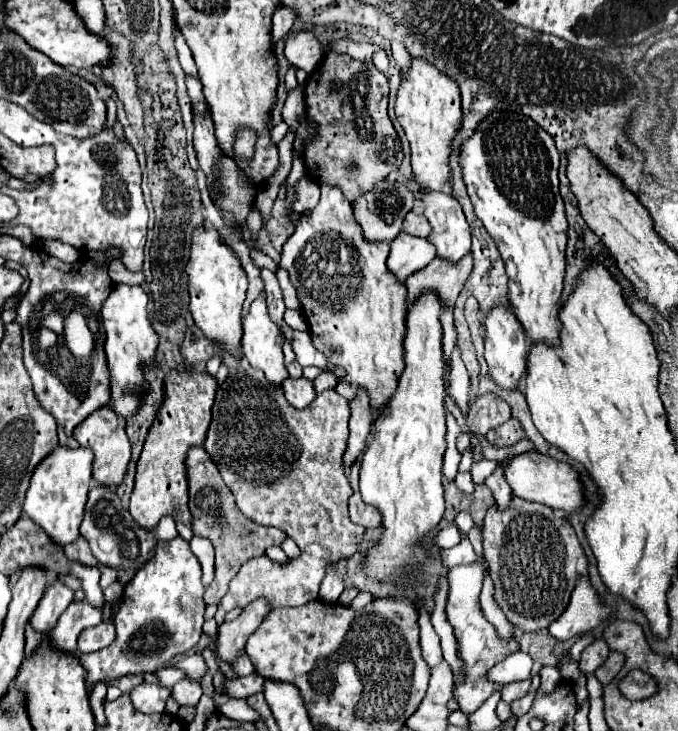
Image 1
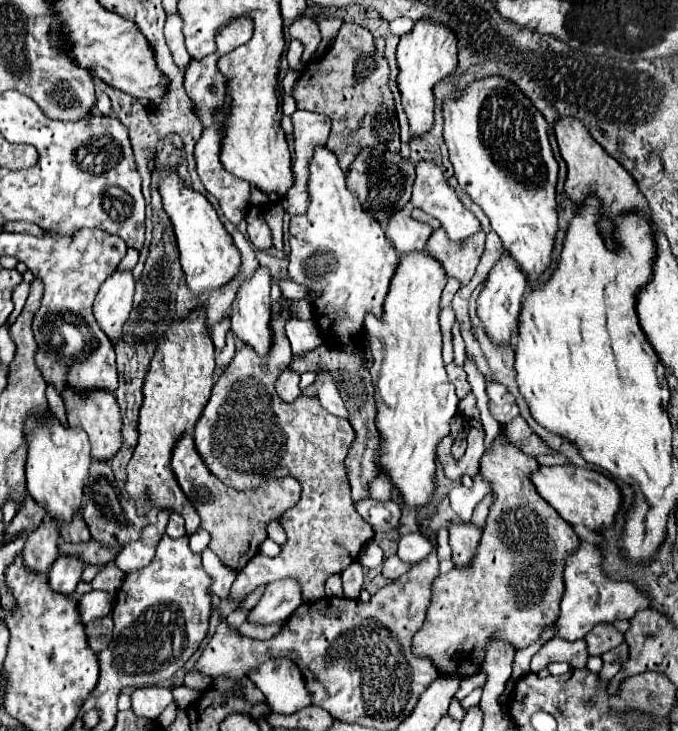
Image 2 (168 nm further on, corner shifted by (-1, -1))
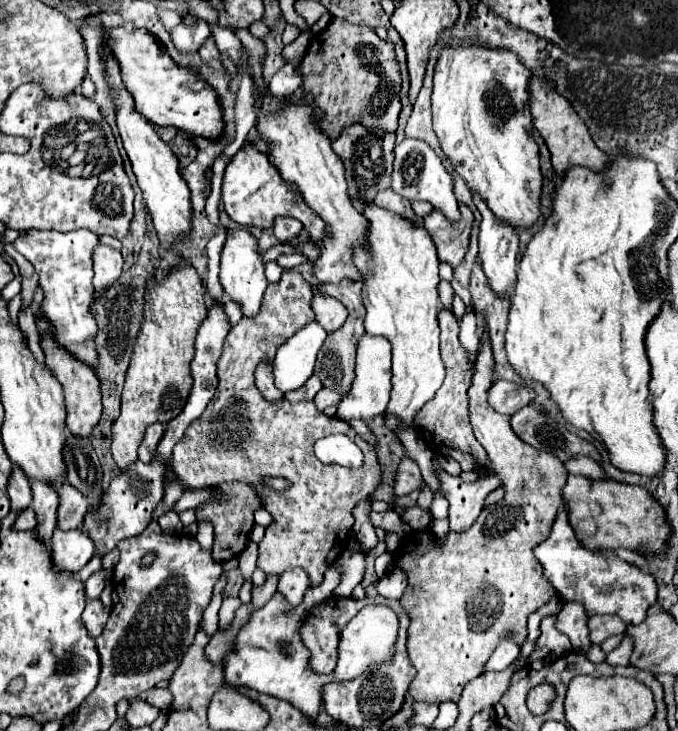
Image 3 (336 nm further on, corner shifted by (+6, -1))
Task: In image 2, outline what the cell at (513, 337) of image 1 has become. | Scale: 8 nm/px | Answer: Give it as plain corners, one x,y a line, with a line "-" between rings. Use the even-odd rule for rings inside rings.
504,253
498,259
498,263
490,269
484,289
478,295
478,315
486,325
486,331
494,343
510,343
510,337
518,323
518,313
520,313
526,285
528,285
528,279
522,273
520,265
516,265
516,259
510,253

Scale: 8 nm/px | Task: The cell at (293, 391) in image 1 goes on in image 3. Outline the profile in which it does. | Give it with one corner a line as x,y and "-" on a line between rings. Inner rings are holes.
259,365
257,373
255,373
255,381
257,381
257,387
261,391
261,395
271,401
271,403
277,403
283,393
275,387
275,379
273,379
273,367
271,365

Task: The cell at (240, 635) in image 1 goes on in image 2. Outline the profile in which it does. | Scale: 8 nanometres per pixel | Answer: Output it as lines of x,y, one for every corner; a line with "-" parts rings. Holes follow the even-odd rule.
280,579
266,587
260,603
250,611
248,621
254,625
270,625
288,619
304,603
300,583
296,579

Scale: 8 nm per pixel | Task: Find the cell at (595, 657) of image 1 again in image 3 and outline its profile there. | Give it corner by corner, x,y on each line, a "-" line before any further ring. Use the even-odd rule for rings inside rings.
593,615
589,617
589,641
601,645
605,639
613,635
625,633
625,623
613,615

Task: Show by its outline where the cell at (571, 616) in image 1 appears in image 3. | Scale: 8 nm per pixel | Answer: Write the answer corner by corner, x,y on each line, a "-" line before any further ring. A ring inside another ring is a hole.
563,507
563,511
557,515
557,521
553,523
551,535
535,549
535,557
543,565
543,577
557,589
557,595
563,603
581,603
589,617
597,613
609,613
621,615
627,625
641,623
647,609
657,603
657,583
653,575
645,573
637,565
621,561
611,551
599,551
597,559
597,551
587,549
575,537
565,513
567,509

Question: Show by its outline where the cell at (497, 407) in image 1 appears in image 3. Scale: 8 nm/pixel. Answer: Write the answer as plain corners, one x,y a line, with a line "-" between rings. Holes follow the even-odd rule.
497,379
489,387
489,405
503,415
513,415
525,405
529,405
533,399
533,393
521,385

